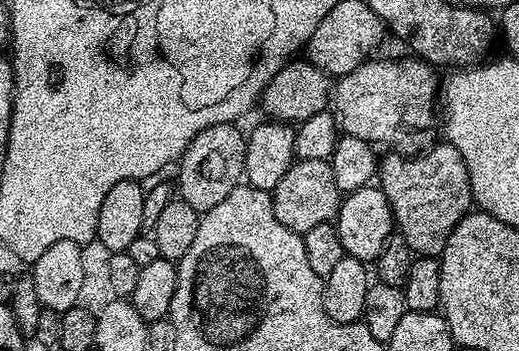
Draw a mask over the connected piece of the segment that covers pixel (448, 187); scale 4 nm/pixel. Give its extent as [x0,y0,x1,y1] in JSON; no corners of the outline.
[376,140,472,258]

